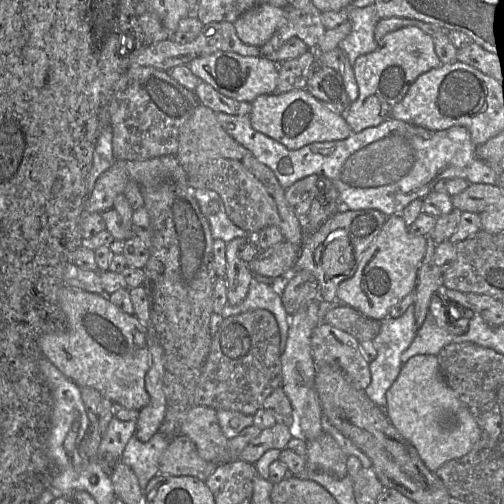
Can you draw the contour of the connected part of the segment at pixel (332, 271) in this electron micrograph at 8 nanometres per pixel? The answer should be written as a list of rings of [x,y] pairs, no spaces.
[[[348,235],[332,240],[322,255],[322,269],[329,278],[345,274],[354,262],[354,250]]]

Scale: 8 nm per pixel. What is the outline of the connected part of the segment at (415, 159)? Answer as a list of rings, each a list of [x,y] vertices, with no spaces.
[[[217,113],[217,119],[223,129],[239,144],[249,150],[253,156],[262,164],[266,165],[270,168],[274,175],[276,176],[278,182],[285,190],[292,186],[295,182],[308,177],[310,175],[322,175],[326,178],[330,179],[332,183],[338,190],[339,198],[341,201],[341,210],[362,210],[362,209],[376,209],[384,213],[387,217],[392,215],[399,215],[400,212],[412,201],[416,199],[423,199],[427,196],[433,188],[435,184],[441,179],[451,179],[451,178],[461,178],[473,184],[491,184],[495,185],[498,177],[498,173],[492,169],[487,163],[482,161],[476,156],[477,146],[472,142],[469,131],[462,126],[453,126],[445,130],[429,130],[414,124],[407,123],[402,120],[398,120],[395,118],[388,118],[383,121],[381,124],[368,127],[364,130],[353,133],[351,136],[343,139],[343,140],[334,140],[334,141],[325,141],[325,142],[315,142],[308,144],[298,150],[289,150],[287,147],[282,145],[281,143],[273,140],[272,138],[258,132],[255,130],[250,121],[250,117],[248,115],[230,115],[226,113]]]

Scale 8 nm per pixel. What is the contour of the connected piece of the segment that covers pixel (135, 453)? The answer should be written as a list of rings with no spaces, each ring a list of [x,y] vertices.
[[[156,433],[147,442],[141,442],[136,435],[128,441],[121,461],[129,466],[138,478],[143,491],[149,481],[159,472],[159,461],[173,439],[166,439],[161,433]]]

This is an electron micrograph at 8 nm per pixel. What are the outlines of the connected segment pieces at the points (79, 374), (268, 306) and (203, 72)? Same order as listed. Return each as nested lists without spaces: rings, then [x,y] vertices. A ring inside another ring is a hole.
[[[65,285],[59,290],[59,302],[68,327],[61,334],[44,334],[38,338],[41,354],[65,377],[79,387],[96,389],[102,397],[126,409],[141,410],[150,402],[145,376],[150,367],[149,325],[143,325],[135,315],[129,315],[100,295]]]
[[[254,274],[246,298],[238,305],[227,304],[222,317],[228,318],[254,310],[268,310],[271,312],[280,330],[280,353],[285,350],[290,328],[290,316],[286,313],[280,295],[281,285],[285,280],[272,280],[268,277]]]
[[[218,51],[192,60],[188,67],[194,75],[228,98],[252,103],[257,97],[273,94],[279,77],[279,66],[263,56],[242,56],[232,51]]]

